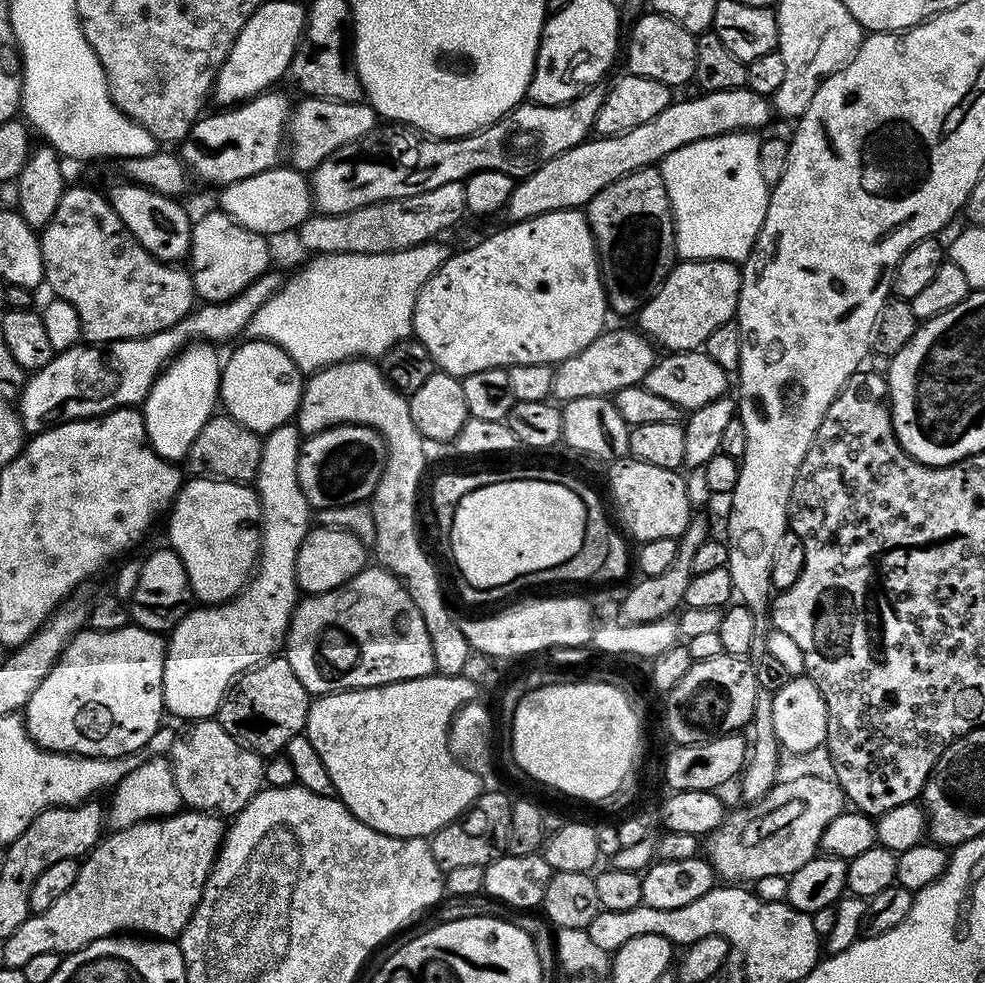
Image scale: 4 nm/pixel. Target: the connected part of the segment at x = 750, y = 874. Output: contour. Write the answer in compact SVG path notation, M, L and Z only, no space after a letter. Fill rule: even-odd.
M825 776L781 779L756 803L741 806L737 812L729 811L706 840L706 859L717 877L724 882L755 882L758 878L767 878L769 874L790 877L814 859L820 852L820 839L826 826L830 826L830 822L834 822L834 818L838 818L846 808L846 797L839 784Z

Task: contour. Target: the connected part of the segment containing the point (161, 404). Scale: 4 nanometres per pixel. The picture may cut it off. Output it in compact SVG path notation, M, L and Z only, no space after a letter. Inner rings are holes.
M193 342L180 349L167 364L164 371L152 383L150 394L142 405L144 425L148 442L159 456L164 460L180 462L185 459L194 442L198 438L198 430L217 411L218 397L220 395L220 374L222 371L222 356L215 352L213 345L208 342Z

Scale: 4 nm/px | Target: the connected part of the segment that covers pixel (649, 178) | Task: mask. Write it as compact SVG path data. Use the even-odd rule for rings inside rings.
M659 167L639 168L636 172L610 182L610 186L598 190L598 194L590 198L586 205L586 215L592 237L596 240L596 254L600 258L600 275L604 281L604 294L608 298L609 309L620 316L639 313L643 304L656 295L662 282L678 263L672 203Z

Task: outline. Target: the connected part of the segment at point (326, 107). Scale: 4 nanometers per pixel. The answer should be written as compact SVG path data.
M301 99L301 104L291 109L286 121L286 148L291 167L299 172L310 174L328 156L334 155L339 148L363 140L371 132L377 131L378 117L371 104L361 102L351 104L341 100Z

